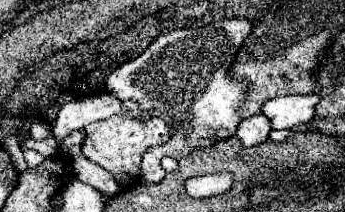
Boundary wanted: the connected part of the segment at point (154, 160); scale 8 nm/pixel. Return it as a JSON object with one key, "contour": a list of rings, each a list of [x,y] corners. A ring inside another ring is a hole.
{"contour":[[[231,18],[221,20],[221,24],[199,24],[189,28],[177,28],[165,34],[159,34],[137,58],[121,64],[107,80],[107,92],[115,94],[119,100],[135,100],[143,110],[153,110],[157,114],[167,114],[173,122],[173,134],[171,140],[153,146],[143,154],[141,160],[141,180],[145,182],[161,182],[165,176],[165,170],[161,168],[161,158],[183,158],[193,150],[213,146],[219,140],[225,140],[235,134],[239,122],[241,122],[241,104],[245,102],[245,94],[249,90],[249,84],[245,80],[231,78],[231,64],[237,58],[239,48],[243,46],[243,40],[249,36],[251,24],[243,18]]]}

